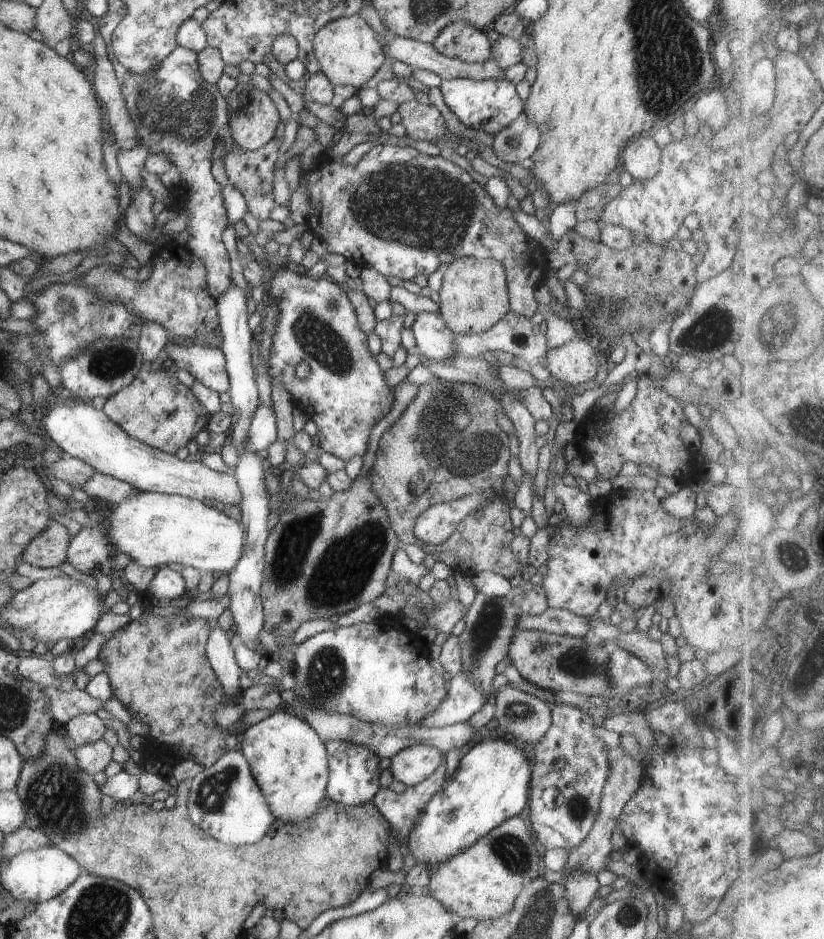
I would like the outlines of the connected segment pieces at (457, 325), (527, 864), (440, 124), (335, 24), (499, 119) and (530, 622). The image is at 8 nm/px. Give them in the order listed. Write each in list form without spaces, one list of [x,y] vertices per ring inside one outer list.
[[[472,257],[456,258],[443,270],[440,288],[440,316],[456,335],[479,334],[489,330],[511,311],[508,280],[502,262]]]
[[[514,816],[478,838],[470,848],[458,852],[446,862],[430,866],[428,895],[446,906],[458,919],[494,920],[506,916],[514,907],[518,894],[528,882],[539,878],[543,871],[542,853],[532,840],[528,824]]]
[[[415,99],[398,106],[401,124],[406,129],[406,136],[414,141],[426,140],[437,144],[438,138],[453,134],[445,126],[440,110],[432,104],[422,104]]]
[[[358,13],[353,16],[338,17],[328,22],[316,32],[313,40],[313,52],[320,70],[333,86],[350,85],[357,90],[375,76],[386,61],[386,55],[376,32]]]
[[[456,78],[442,81],[439,87],[446,106],[465,127],[496,135],[510,126],[525,110],[525,103],[518,96],[515,85],[508,80],[474,80]]]
[[[546,608],[543,614],[533,616],[519,612],[518,624],[514,632],[524,630],[542,631],[556,635],[587,638],[590,631],[588,619],[576,616],[560,608]]]

